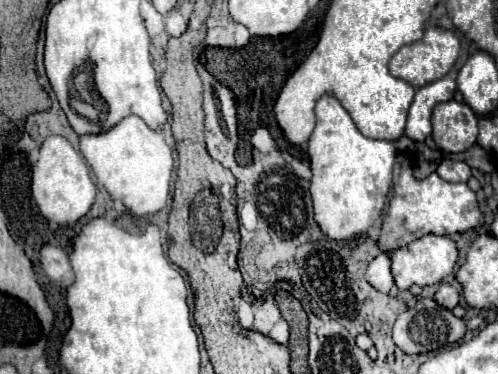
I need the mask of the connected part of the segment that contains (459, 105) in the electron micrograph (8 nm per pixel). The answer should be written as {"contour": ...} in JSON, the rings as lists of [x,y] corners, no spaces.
{"contour":[[[440,102],[432,114],[432,138],[444,152],[464,152],[476,144],[478,118],[464,102]]]}

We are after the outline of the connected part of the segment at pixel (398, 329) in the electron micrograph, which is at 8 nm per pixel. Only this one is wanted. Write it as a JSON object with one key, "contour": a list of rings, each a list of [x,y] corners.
{"contour":[[[420,298],[412,308],[402,312],[392,328],[394,344],[406,354],[422,354],[422,352],[438,352],[456,342],[460,342],[466,334],[466,324],[462,318],[456,318],[450,310],[442,310],[432,298]]]}

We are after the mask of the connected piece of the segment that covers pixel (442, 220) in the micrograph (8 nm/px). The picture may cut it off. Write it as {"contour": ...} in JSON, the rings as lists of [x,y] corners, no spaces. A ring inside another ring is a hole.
{"contour":[[[400,152],[396,156],[392,186],[394,186],[394,194],[392,194],[388,210],[384,214],[380,238],[376,242],[380,250],[394,252],[424,234],[442,234],[444,236],[444,234],[454,234],[454,232],[466,232],[466,230],[474,228],[482,216],[476,194],[468,188],[468,184],[446,182],[436,172],[432,172],[430,176],[426,176],[422,180],[416,178],[414,160],[406,152]]]}

